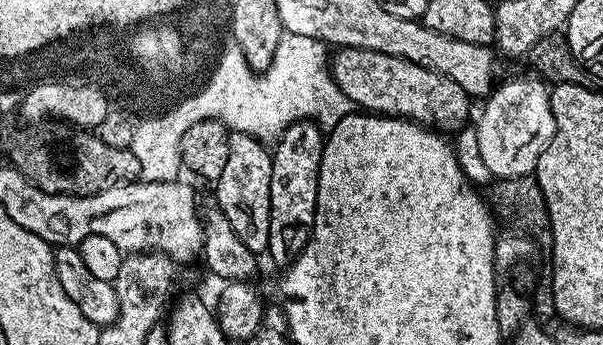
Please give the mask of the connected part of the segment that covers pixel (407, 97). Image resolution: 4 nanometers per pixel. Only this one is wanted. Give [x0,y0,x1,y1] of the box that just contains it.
[330,48,470,130]

